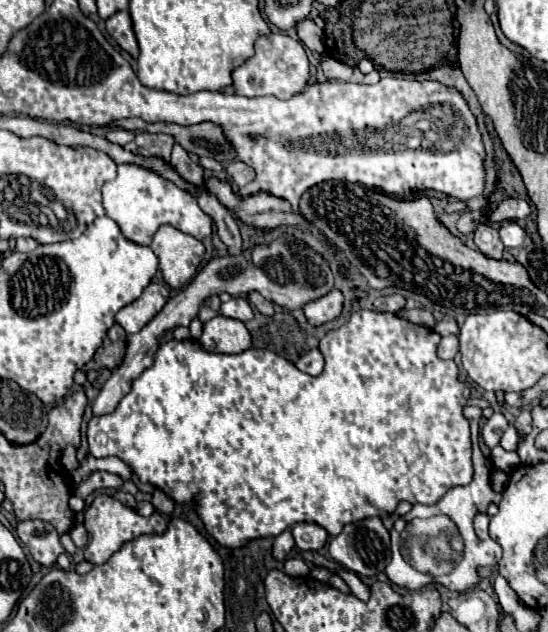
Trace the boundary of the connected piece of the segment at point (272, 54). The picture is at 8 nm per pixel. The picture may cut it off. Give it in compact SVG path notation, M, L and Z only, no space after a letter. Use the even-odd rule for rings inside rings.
M268 34L256 40L256 54L232 70L232 88L240 96L292 98L304 90L310 78L310 64L304 44L288 34Z

